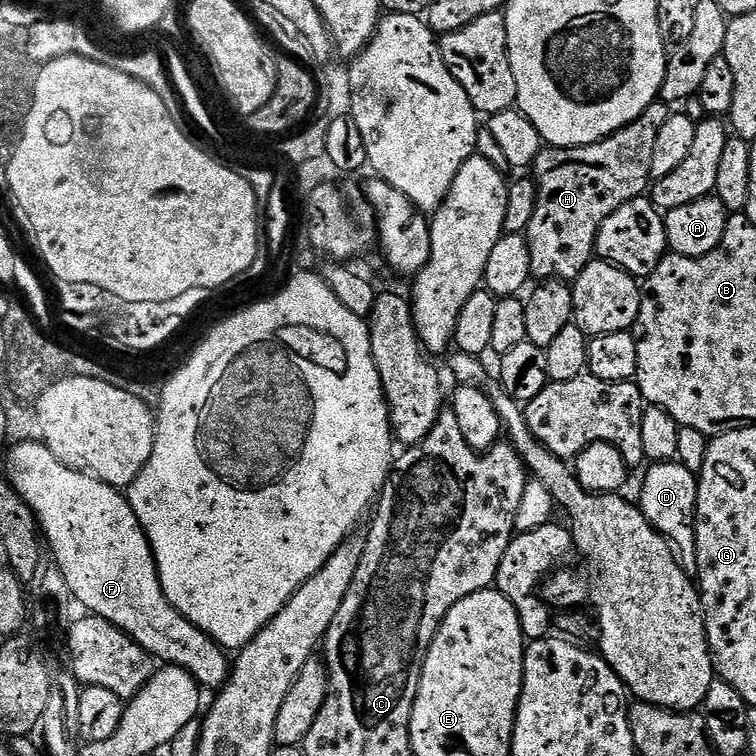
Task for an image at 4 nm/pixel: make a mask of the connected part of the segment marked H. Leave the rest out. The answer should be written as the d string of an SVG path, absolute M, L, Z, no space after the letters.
M651 104L634 122L596 144L581 148L541 147L536 155L536 205L526 229L529 271L537 279L573 281L596 251L596 235L604 217L628 200L643 197L650 184L650 154L656 126L666 122L669 105Z

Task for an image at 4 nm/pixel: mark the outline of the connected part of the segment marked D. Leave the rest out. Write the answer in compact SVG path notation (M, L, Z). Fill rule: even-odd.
M661 460L647 465L648 473L640 484L638 507L649 520L668 539L668 545L676 553L676 561L682 570L692 574L696 571L696 481L697 473L686 470L676 460Z

